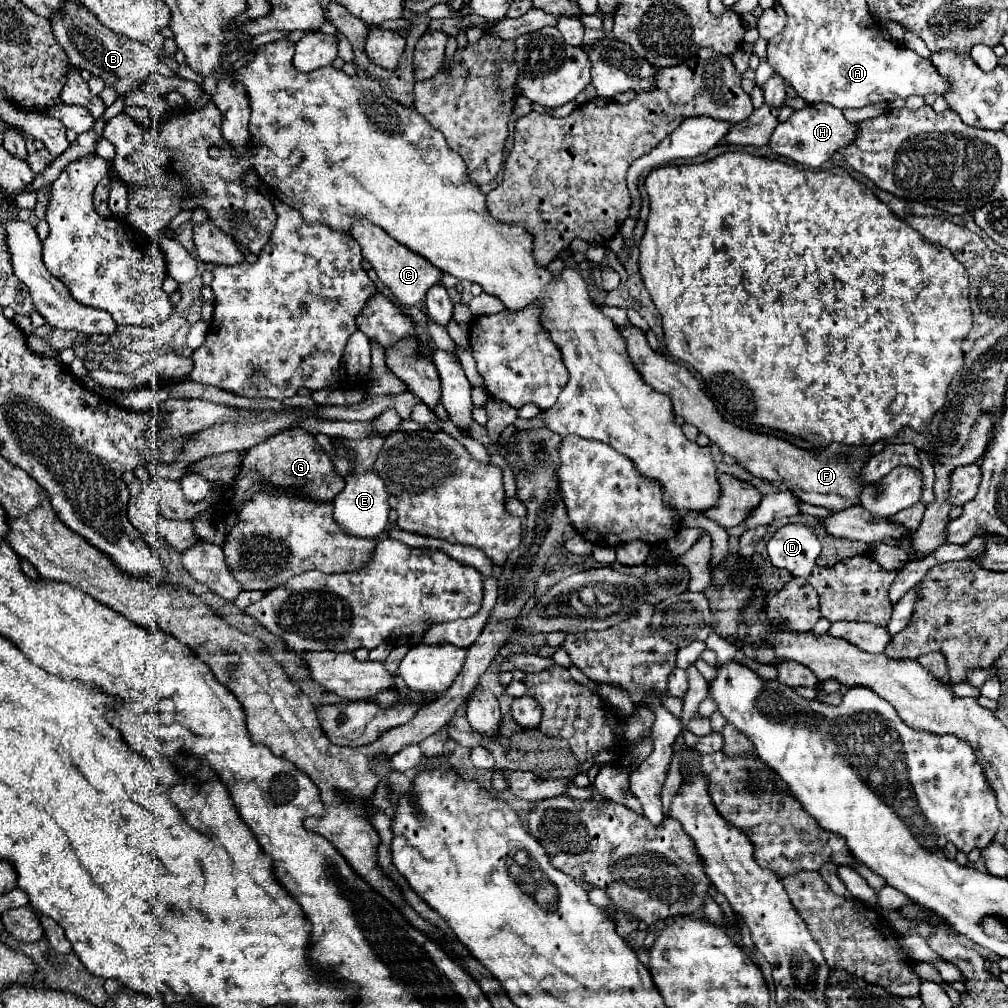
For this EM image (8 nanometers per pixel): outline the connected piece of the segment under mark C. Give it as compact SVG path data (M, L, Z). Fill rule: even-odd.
M356 220L350 228L352 238L360 244L362 248L362 256L370 262L370 266L376 270L380 282L406 306L412 304L420 304L424 302L426 290L432 288L434 284L438 284L442 280L442 272L438 268L434 268L426 258L422 258L420 254L412 252L410 248L406 248L404 244L398 244L392 236L388 236L382 228L370 224L368 220Z

